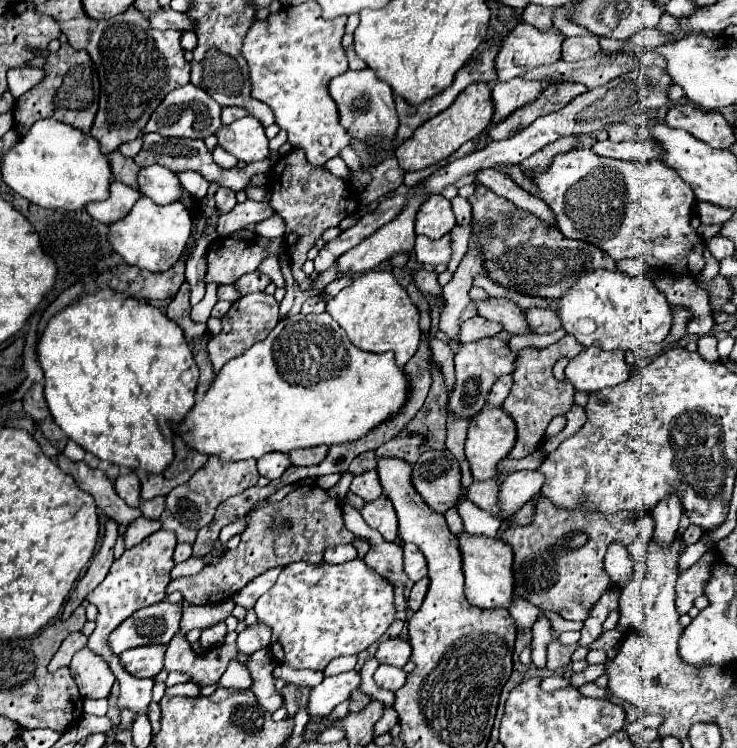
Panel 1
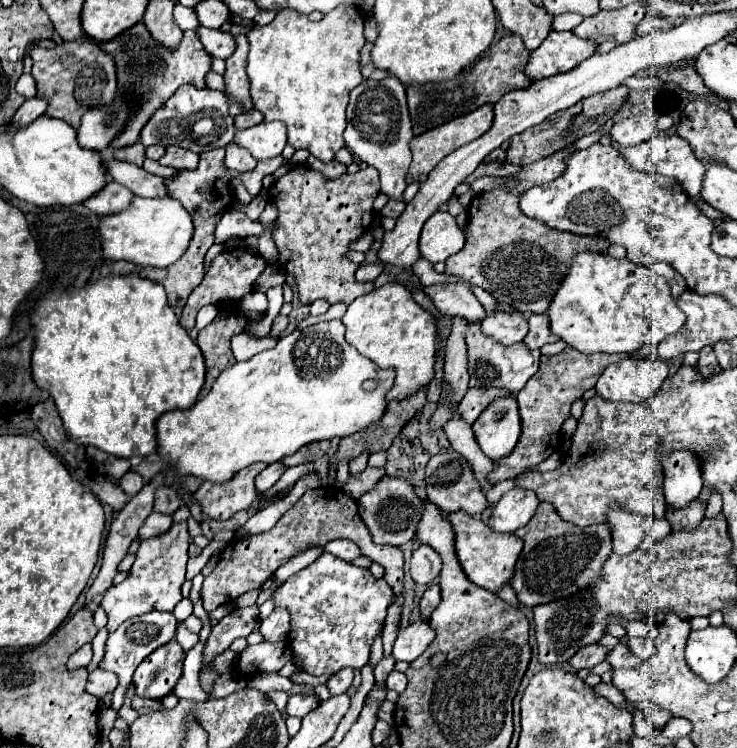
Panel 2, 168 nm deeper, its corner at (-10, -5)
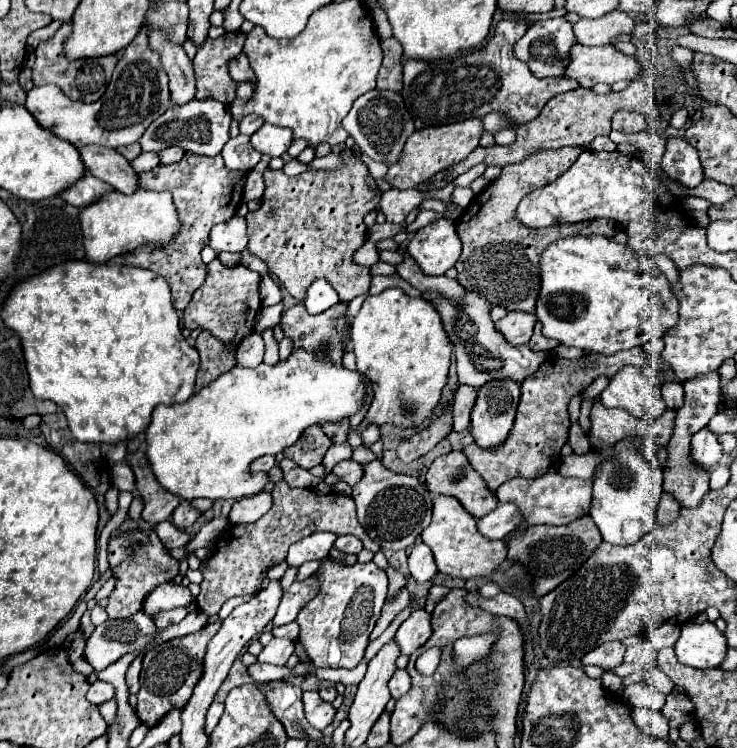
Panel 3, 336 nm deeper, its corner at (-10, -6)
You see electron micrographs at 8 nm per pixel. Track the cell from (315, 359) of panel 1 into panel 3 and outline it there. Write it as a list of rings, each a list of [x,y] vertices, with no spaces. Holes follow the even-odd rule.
[[[293,350],[287,360],[279,360],[275,366],[261,362],[257,368],[235,366],[227,374],[221,374],[215,382],[205,386],[199,394],[193,394],[183,404],[163,406],[153,410],[153,422],[145,430],[149,444],[147,458],[151,470],[165,490],[171,494],[193,500],[193,498],[245,498],[258,494],[269,482],[267,472],[252,472],[249,465],[265,454],[279,454],[287,446],[293,446],[303,430],[311,426],[323,426],[327,422],[341,422],[343,418],[355,416],[363,410],[367,384],[357,370],[349,370],[343,364],[337,366],[327,356],[319,356],[309,350]]]

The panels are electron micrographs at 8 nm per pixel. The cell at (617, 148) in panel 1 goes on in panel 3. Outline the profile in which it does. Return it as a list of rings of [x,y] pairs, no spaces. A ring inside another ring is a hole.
[[[683,136],[667,138],[661,166],[669,178],[679,180],[687,188],[693,188],[703,182],[703,168],[699,162],[699,154]]]

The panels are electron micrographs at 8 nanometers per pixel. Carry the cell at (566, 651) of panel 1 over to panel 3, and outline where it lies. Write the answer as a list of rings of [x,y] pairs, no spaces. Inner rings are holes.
[[[615,640],[615,642],[605,642],[603,646],[591,650],[581,658],[581,662],[585,666],[595,664],[601,668],[615,668],[623,662],[623,654],[625,654],[625,646],[619,640]]]

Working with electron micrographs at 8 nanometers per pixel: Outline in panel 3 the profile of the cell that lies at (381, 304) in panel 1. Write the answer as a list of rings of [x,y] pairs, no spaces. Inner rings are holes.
[[[387,288],[377,296],[367,296],[353,320],[351,342],[357,370],[371,380],[375,392],[359,430],[387,422],[415,428],[431,416],[439,404],[451,362],[451,344],[443,330],[441,316],[431,302],[411,298],[401,288]]]

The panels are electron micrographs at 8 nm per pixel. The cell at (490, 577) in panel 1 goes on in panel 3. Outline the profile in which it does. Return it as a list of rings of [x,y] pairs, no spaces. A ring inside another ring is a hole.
[[[435,496],[433,520],[421,534],[423,542],[433,550],[439,572],[457,578],[489,578],[507,558],[505,540],[489,540],[477,530],[477,520],[451,496]]]

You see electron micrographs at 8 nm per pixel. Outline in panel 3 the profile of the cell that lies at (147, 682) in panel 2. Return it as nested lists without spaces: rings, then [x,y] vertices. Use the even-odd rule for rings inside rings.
[[[221,620],[215,624],[207,624],[203,630],[183,636],[183,638],[173,638],[167,642],[157,644],[155,648],[149,650],[143,658],[143,670],[141,670],[141,690],[137,694],[137,714],[143,724],[155,726],[169,710],[173,708],[183,708],[195,688],[195,682],[201,678],[201,660],[207,648],[207,642],[213,638],[213,634],[219,630]]]

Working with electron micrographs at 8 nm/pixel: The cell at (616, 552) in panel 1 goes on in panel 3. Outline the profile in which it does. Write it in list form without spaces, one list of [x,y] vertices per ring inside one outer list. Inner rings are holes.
[[[621,440],[617,446],[609,448],[607,454],[617,454],[619,460],[599,464],[601,476],[593,484],[593,504],[591,504],[591,518],[595,520],[597,528],[601,530],[601,536],[605,542],[611,542],[615,546],[631,546],[635,544],[645,532],[643,532],[643,520],[641,510],[645,510],[651,504],[657,504],[661,498],[661,470],[657,466],[657,460],[649,464],[649,460],[637,456],[629,440]]]

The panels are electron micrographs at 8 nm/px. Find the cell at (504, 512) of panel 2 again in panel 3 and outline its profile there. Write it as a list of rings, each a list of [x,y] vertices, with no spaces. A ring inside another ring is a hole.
[[[499,502],[493,512],[477,520],[477,526],[483,536],[491,540],[501,540],[519,526],[519,520],[521,514],[519,508],[515,508],[515,502]]]

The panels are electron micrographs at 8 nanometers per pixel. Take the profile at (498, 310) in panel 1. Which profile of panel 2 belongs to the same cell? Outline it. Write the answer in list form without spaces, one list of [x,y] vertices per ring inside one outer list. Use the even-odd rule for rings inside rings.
[[[439,283],[423,289],[425,295],[435,303],[435,307],[451,317],[463,317],[463,319],[483,319],[485,311],[483,305],[477,301],[473,291],[467,287],[467,283]]]

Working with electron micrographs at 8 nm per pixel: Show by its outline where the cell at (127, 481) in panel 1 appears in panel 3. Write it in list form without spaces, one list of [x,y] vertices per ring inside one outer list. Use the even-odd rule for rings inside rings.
[[[125,462],[113,464],[113,468],[111,468],[111,482],[119,490],[133,492],[135,490],[135,476],[133,476],[133,470],[129,468],[129,464],[125,464]]]

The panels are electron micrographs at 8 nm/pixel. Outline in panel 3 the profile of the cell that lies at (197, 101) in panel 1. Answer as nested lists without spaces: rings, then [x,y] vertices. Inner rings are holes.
[[[193,98],[183,106],[175,106],[175,104],[169,106],[169,110],[165,110],[159,118],[155,118],[155,122],[151,122],[151,126],[143,132],[139,144],[143,152],[147,150],[161,152],[163,148],[169,146],[181,146],[187,152],[217,156],[229,140],[229,124],[231,124],[231,112],[225,104],[215,102],[211,98],[205,100]]]

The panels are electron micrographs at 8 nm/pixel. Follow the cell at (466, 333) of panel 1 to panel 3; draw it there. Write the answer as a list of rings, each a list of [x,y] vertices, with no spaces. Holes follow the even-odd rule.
[[[507,312],[505,318],[495,322],[495,328],[507,338],[509,344],[527,344],[533,334],[537,318],[529,312]]]

